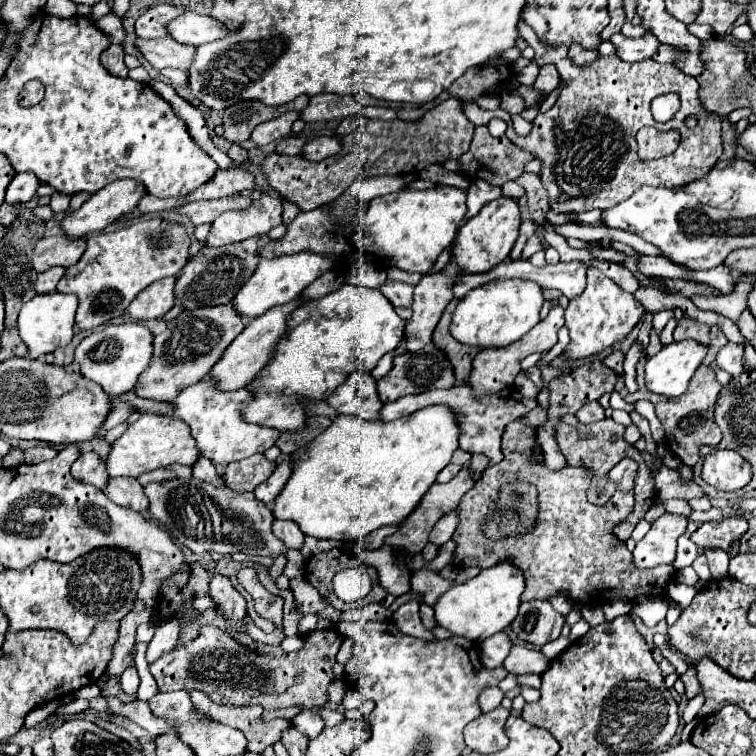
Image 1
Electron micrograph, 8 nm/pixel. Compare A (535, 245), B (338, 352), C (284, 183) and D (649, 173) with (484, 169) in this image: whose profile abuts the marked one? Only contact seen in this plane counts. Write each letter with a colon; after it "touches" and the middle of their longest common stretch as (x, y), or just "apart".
A: apart
B: apart
C: touches (470, 143)
D: touches (519, 146)

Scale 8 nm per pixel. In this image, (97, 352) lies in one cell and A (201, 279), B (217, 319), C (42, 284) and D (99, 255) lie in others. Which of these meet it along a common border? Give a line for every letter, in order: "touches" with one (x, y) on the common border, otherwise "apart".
A: apart
B: touches (149, 363)
C: apart
D: touches (100, 327)

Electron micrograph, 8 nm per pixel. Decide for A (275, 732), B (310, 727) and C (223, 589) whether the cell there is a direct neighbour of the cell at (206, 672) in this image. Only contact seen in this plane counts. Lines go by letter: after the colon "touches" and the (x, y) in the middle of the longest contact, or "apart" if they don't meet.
A: touches (248, 706)
B: touches (308, 708)
C: touches (244, 644)

